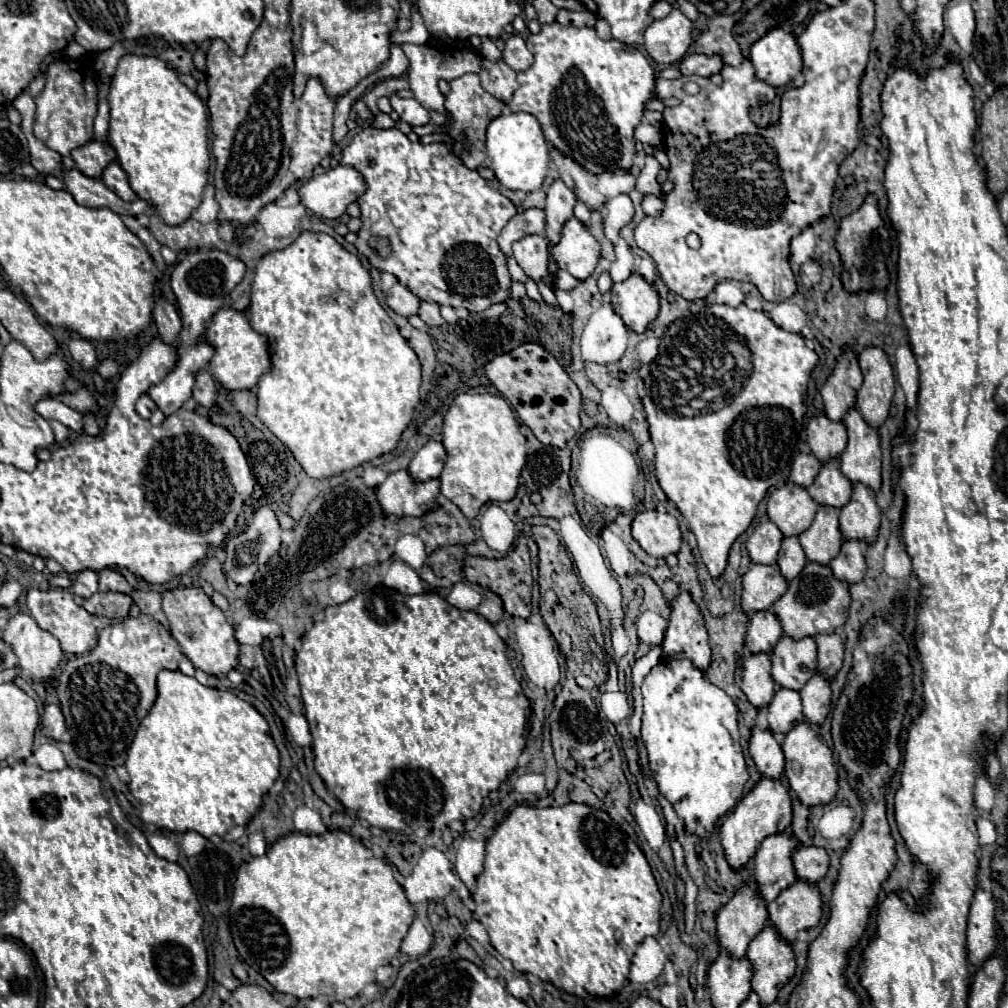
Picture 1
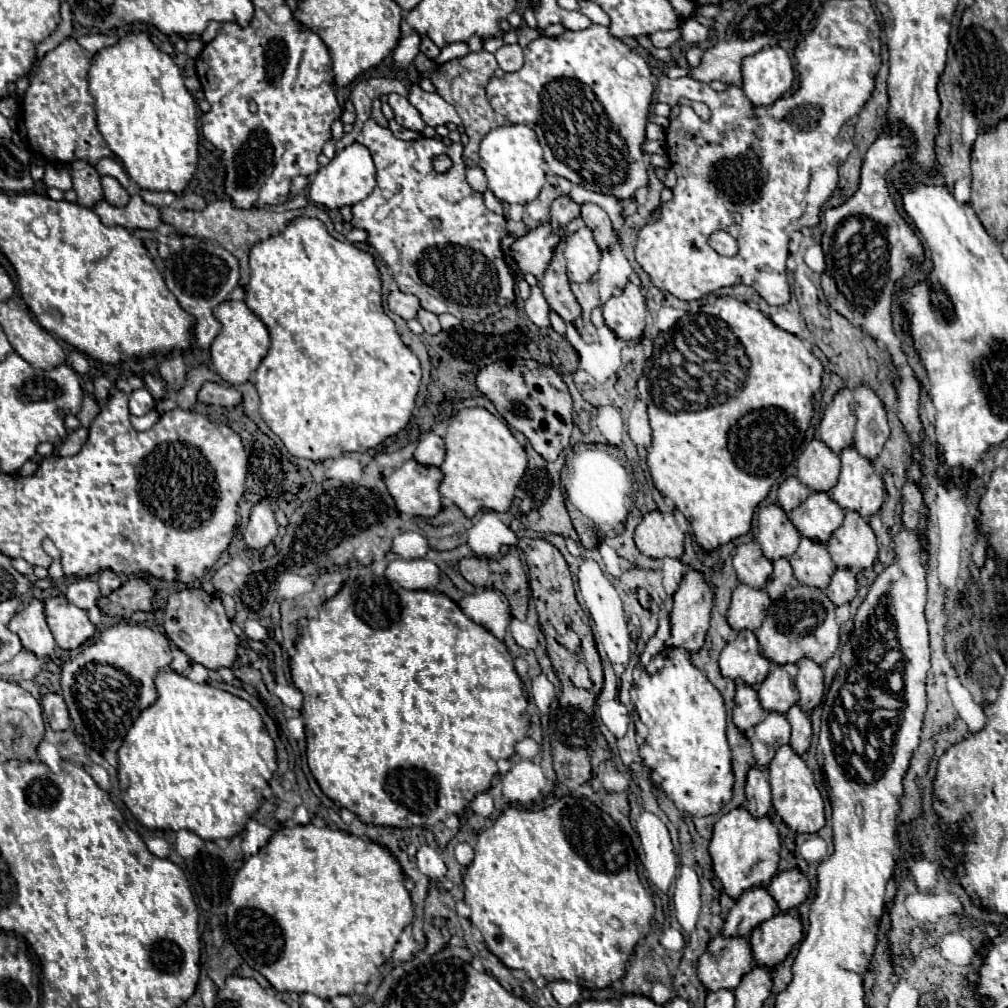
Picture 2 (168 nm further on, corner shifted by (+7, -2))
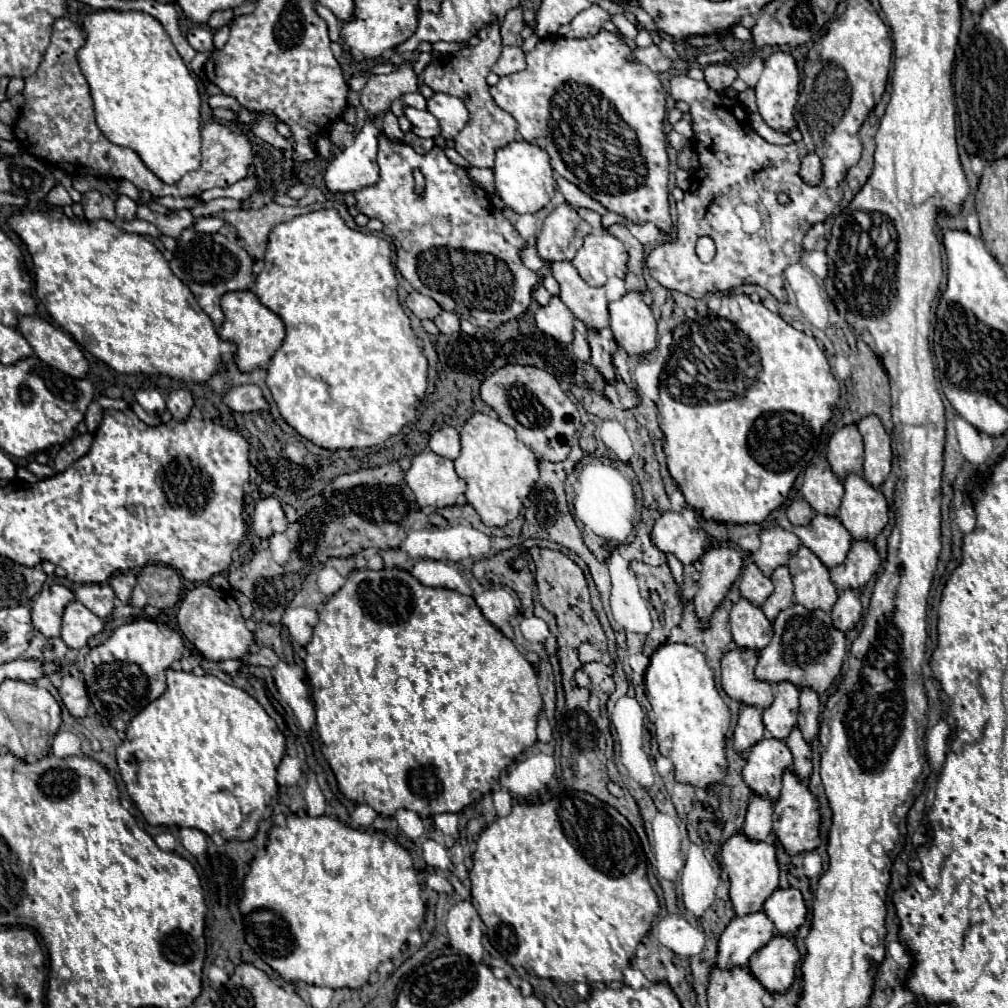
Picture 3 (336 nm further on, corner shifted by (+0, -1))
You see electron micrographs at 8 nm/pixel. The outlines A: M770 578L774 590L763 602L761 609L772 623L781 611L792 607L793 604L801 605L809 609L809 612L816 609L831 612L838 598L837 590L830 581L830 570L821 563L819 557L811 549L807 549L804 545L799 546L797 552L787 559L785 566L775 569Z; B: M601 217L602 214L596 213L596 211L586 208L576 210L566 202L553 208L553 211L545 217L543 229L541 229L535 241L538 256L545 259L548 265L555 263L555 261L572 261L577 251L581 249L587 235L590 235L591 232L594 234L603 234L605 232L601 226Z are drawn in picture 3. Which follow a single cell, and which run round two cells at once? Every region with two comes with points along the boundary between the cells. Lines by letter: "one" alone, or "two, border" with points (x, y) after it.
A: two, border (785, 565), (793, 585), (792, 601), (794, 603)
B: two, border (577, 210), (579, 215), (591, 227), (592, 231)

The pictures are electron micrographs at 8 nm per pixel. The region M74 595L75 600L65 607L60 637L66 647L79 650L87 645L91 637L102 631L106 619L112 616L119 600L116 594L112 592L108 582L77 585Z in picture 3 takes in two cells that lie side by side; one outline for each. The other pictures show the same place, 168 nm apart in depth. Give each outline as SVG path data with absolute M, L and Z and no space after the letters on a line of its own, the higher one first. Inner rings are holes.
M108 582L77 585L74 595L75 600L83 603L89 611L105 621L112 616L119 604Z
M73 600L65 607L60 637L66 647L79 650L102 631L104 623L105 620L89 611L83 603Z

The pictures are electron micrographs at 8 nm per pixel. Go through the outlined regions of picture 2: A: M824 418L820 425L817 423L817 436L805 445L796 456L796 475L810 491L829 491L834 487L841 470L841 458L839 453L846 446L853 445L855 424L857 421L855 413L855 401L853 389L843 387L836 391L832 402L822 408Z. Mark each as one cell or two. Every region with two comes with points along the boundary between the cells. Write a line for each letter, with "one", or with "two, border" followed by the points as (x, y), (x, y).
A: two, border (817, 434), (832, 450), (838, 453)

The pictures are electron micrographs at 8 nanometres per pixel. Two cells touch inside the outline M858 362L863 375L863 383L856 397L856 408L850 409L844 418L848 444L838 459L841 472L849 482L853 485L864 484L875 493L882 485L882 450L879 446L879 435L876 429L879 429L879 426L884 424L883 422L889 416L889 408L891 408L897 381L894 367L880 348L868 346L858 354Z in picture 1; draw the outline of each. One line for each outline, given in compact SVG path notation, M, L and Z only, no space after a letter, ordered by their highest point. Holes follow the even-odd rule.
M868 346L858 354L863 383L856 397L856 410L871 428L879 429L889 416L897 384L894 367L885 352Z
M856 408L849 410L844 423L848 444L838 458L841 472L853 485L864 484L875 493L882 485L882 450L878 432L863 420Z

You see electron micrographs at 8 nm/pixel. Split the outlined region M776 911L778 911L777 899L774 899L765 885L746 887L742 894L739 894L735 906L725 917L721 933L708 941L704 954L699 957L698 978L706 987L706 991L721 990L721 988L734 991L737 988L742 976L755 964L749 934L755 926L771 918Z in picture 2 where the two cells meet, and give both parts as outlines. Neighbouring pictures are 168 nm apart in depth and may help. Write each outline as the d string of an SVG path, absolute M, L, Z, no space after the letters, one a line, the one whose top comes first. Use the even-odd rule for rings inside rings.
M765 885L746 887L725 917L721 933L724 936L749 937L755 926L771 918L776 911L777 899Z
M718 933L713 936L702 956L699 957L697 973L700 982L706 987L706 991L721 990L726 988L734 991L741 981L744 974L750 971L754 965L752 947L749 937L744 936L724 936Z

